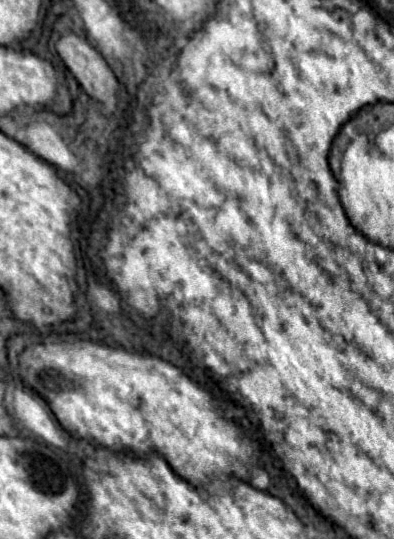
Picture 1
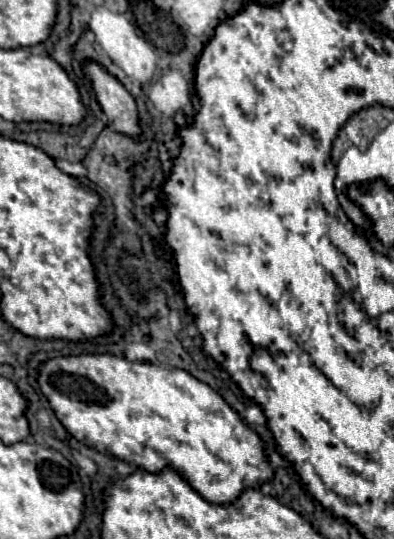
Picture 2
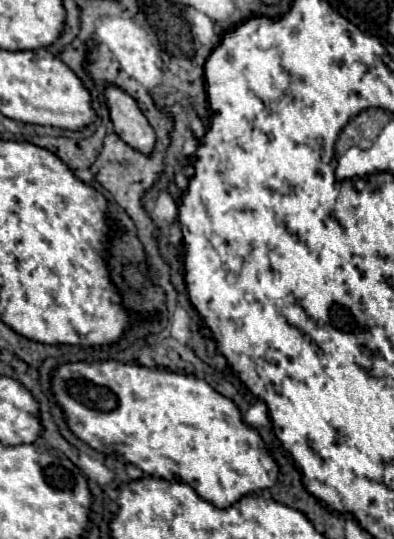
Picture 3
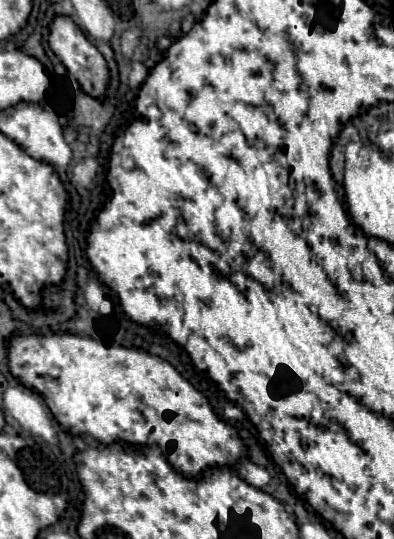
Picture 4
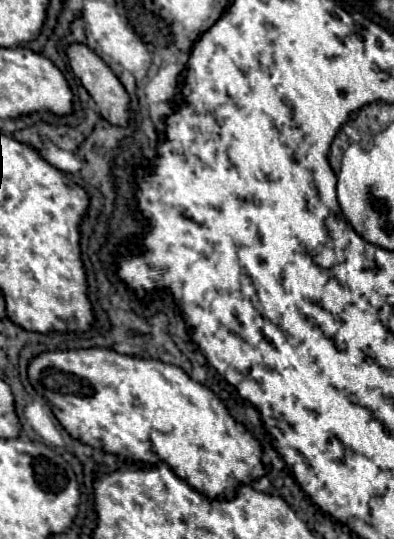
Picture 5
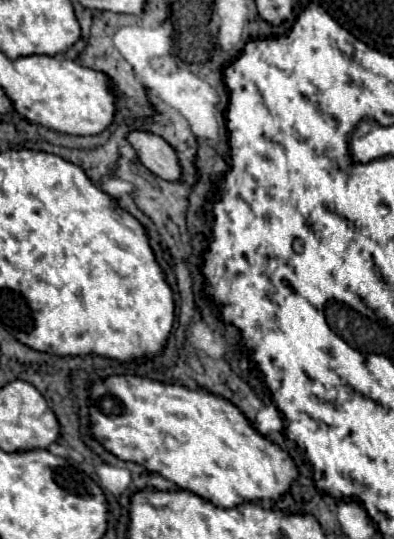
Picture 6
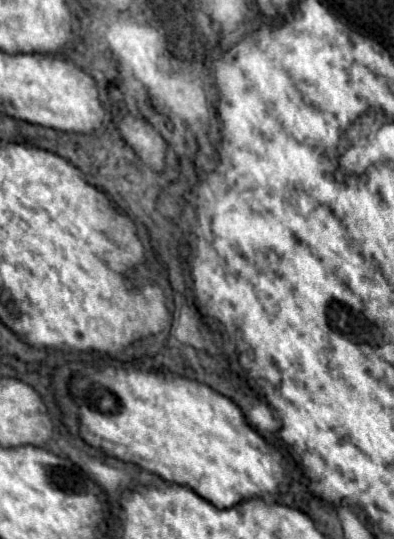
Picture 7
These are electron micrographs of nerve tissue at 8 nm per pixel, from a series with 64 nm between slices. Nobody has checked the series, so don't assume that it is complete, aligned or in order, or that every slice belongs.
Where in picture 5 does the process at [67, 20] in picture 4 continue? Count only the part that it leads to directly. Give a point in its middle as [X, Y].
[102, 84]

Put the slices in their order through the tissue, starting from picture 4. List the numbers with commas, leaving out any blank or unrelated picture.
4, 1, 5, 2, 3, 7, 6

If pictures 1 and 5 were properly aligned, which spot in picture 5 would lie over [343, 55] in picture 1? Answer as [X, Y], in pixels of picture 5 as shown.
[343, 55]

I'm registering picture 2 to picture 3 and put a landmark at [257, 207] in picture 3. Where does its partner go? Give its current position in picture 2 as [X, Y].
[257, 207]

